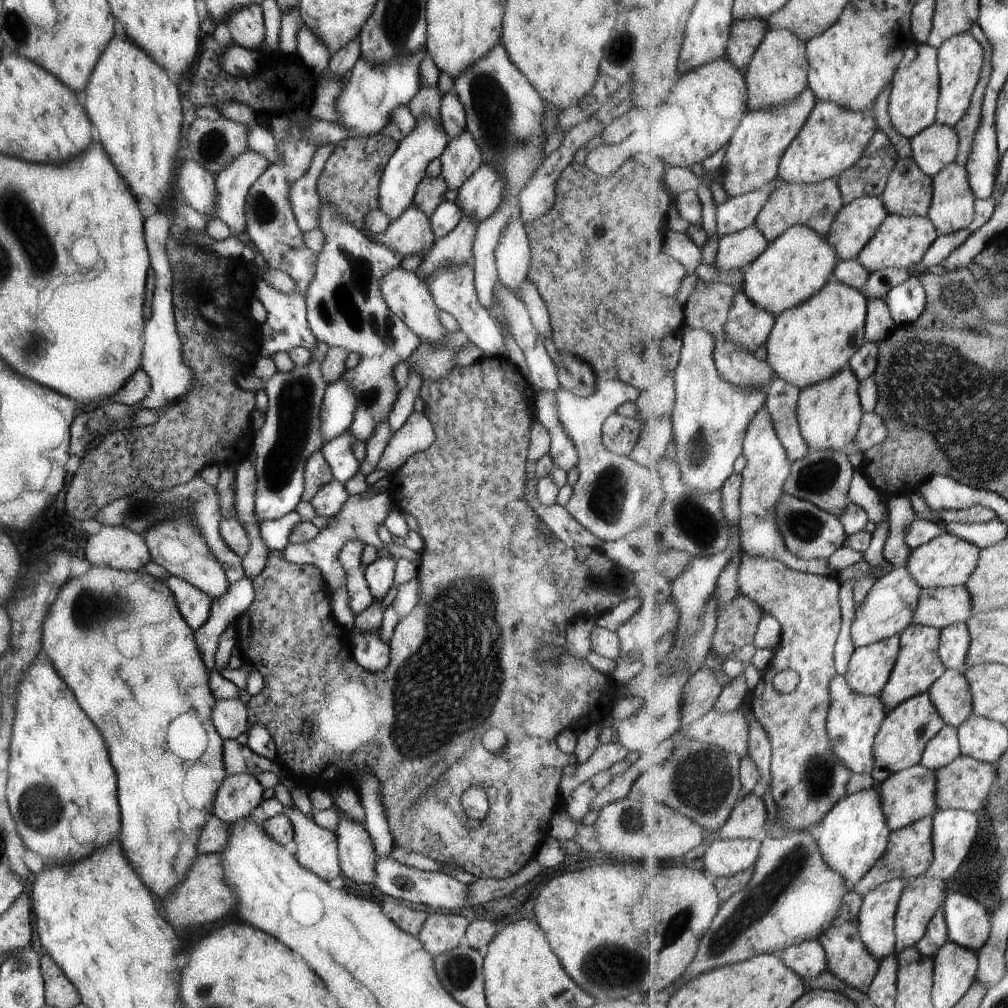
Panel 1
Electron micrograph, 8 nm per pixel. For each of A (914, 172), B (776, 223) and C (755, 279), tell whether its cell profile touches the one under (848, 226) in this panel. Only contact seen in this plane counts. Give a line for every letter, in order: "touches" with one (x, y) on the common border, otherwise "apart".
A: touches (884, 206)
B: touches (835, 219)
C: touches (834, 248)

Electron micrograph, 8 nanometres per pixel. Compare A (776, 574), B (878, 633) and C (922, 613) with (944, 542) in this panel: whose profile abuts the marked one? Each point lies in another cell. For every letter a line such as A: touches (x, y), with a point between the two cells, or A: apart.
A: apart
B: touches (914, 577)
C: touches (944, 586)

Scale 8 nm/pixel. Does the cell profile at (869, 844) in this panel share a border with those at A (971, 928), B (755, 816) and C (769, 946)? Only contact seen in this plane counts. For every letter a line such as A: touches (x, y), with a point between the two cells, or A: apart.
A: apart
B: apart
C: touches (831, 867)

